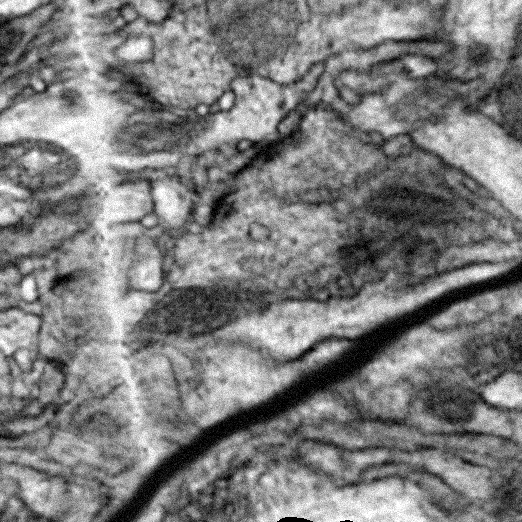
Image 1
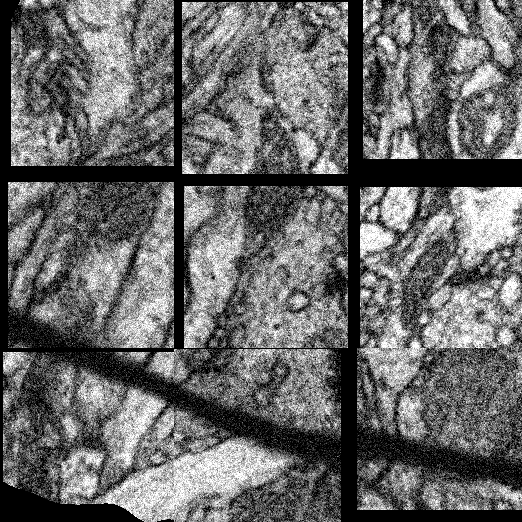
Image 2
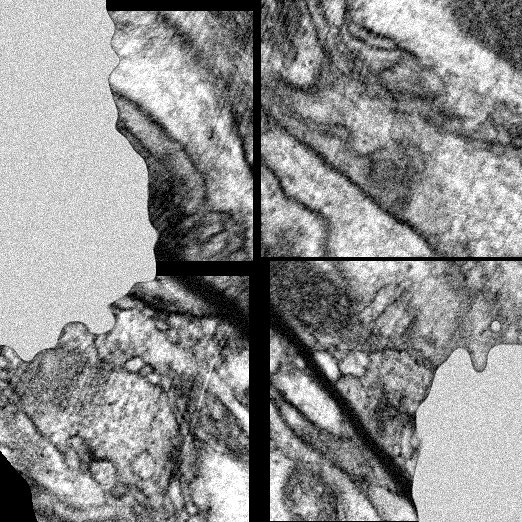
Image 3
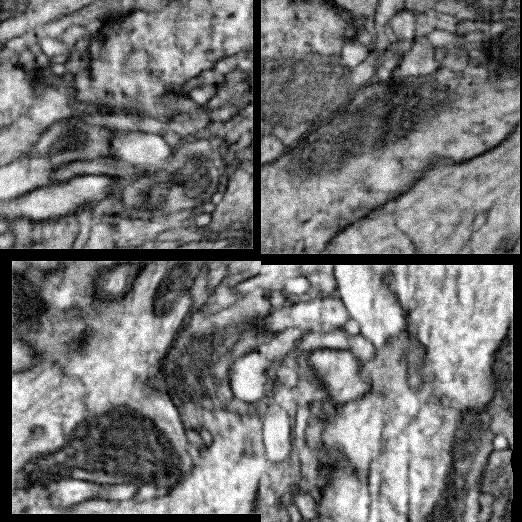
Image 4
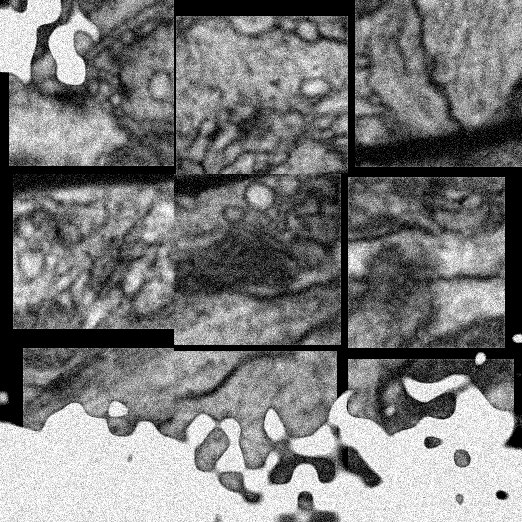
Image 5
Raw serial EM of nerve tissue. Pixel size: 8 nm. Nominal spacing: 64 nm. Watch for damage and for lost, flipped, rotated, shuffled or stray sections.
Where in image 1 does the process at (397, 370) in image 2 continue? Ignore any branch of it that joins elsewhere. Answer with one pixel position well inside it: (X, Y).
(158, 139)

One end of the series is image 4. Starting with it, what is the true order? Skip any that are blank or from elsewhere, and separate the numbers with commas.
4, 5, 3, 1, 2

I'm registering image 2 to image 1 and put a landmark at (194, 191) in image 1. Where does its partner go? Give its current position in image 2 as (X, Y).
(366, 268)

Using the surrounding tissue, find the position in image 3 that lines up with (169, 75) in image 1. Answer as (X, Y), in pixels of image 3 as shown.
(149, 428)

